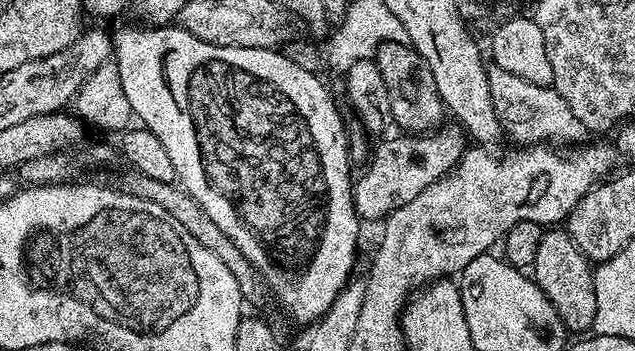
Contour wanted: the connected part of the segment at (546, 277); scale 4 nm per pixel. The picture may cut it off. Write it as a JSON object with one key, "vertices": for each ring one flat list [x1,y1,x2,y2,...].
{"vertices":[[546,229,540,237,536,261,532,268,534,284,542,290,544,297,552,301,552,309,560,313,560,321,567,332,589,332,596,321,596,285,594,267,584,253,572,241,565,229]]}

